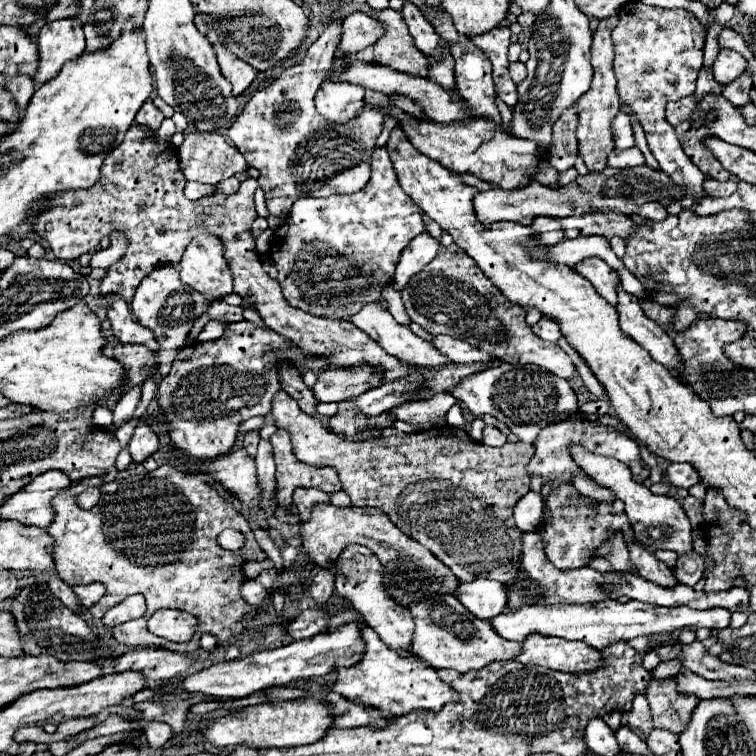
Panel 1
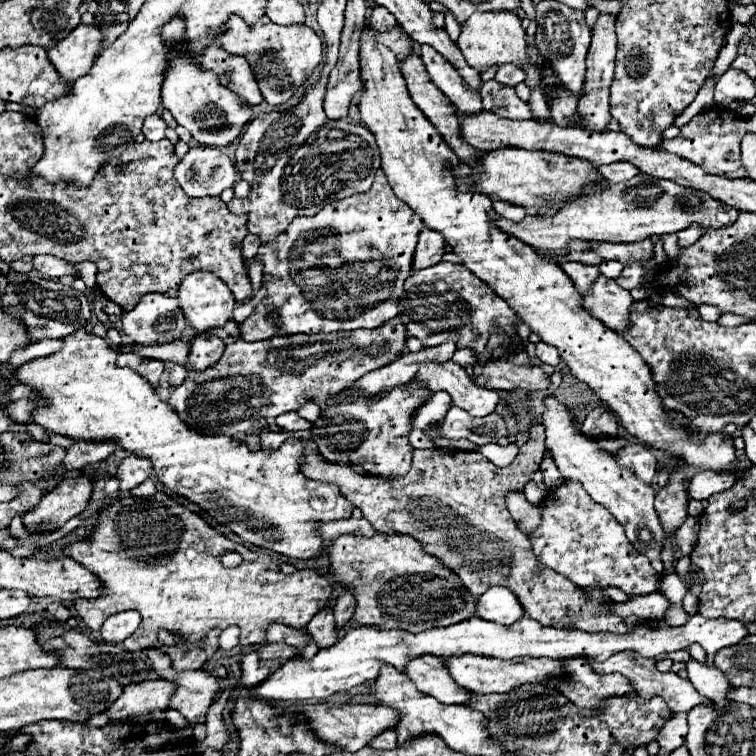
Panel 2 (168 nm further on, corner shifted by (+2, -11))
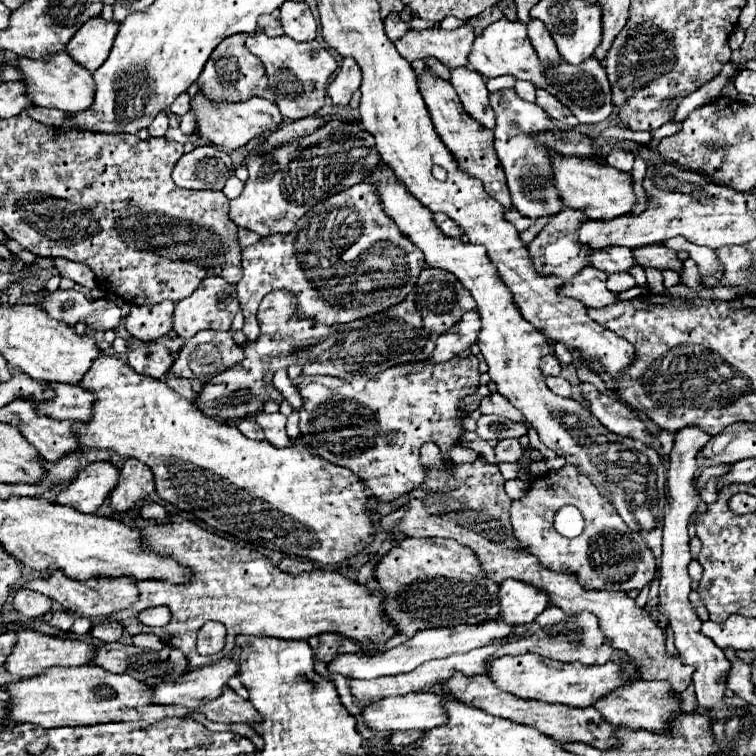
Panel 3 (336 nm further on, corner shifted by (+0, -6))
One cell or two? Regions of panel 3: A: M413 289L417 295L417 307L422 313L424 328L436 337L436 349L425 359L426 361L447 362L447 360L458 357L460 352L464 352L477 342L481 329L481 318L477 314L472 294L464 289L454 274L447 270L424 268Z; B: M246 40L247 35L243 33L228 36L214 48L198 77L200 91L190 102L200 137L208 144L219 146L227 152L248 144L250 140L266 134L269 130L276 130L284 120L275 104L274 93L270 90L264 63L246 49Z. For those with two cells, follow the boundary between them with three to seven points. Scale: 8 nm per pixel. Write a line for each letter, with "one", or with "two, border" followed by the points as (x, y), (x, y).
A: two, border (476, 311), (466, 311), (450, 327), (435, 336)
B: two, border (200, 91), (205, 97), (214, 102), (232, 103), (244, 101), (255, 96), (274, 101)

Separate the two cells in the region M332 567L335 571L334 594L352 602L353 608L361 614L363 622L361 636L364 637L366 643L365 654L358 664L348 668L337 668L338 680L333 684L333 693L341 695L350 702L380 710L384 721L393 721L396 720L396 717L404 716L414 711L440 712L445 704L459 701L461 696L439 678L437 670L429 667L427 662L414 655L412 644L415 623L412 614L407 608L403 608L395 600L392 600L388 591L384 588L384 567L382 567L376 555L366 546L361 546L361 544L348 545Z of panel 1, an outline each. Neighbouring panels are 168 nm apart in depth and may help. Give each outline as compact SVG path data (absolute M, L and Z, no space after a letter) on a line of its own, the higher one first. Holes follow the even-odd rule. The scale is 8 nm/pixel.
M361 544L348 545L332 566L335 571L334 594L350 602L359 614L362 622L374 629L382 642L400 655L414 655L412 651L415 623L407 608L392 600L383 585L384 567L373 552Z
M364 622L361 636L366 643L365 654L358 664L348 668L337 668L338 680L333 684L333 693L350 702L380 710L384 721L396 720L396 717L414 711L440 712L445 704L461 699L461 696L444 683L439 678L437 670L429 667L427 662L422 661L417 655L400 655L392 651L382 642L375 630Z

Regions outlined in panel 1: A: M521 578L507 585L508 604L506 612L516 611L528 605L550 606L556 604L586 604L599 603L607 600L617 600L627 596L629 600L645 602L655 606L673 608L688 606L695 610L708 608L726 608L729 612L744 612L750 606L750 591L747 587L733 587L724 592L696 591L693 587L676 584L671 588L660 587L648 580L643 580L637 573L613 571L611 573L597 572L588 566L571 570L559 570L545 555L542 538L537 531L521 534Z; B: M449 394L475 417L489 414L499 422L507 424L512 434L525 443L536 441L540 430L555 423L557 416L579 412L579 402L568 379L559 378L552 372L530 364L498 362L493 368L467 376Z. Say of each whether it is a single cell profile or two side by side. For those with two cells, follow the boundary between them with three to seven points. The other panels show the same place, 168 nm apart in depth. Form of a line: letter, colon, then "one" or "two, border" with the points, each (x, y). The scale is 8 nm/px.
A: one
B: one

